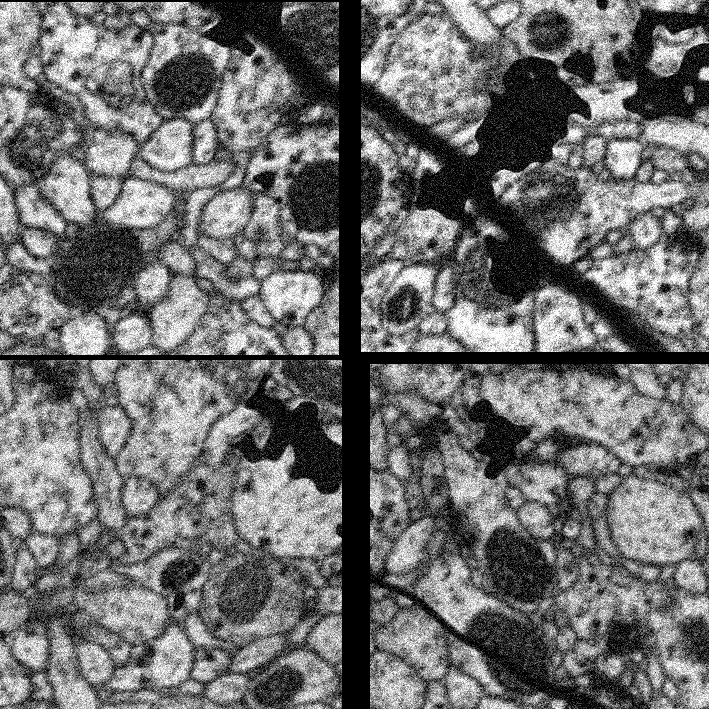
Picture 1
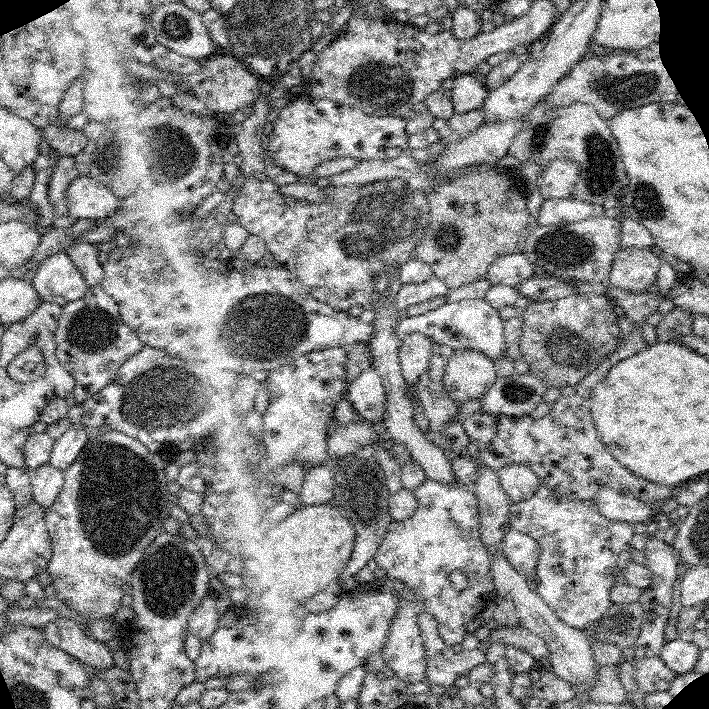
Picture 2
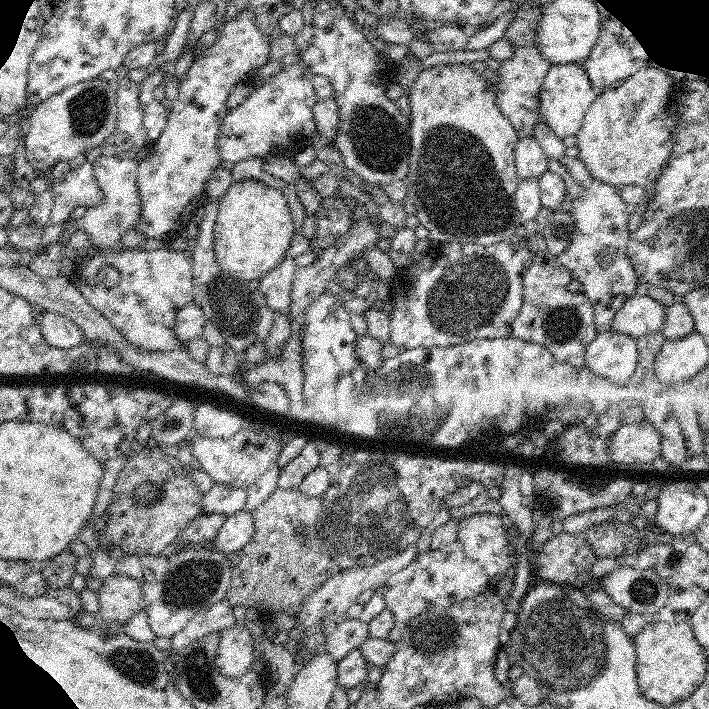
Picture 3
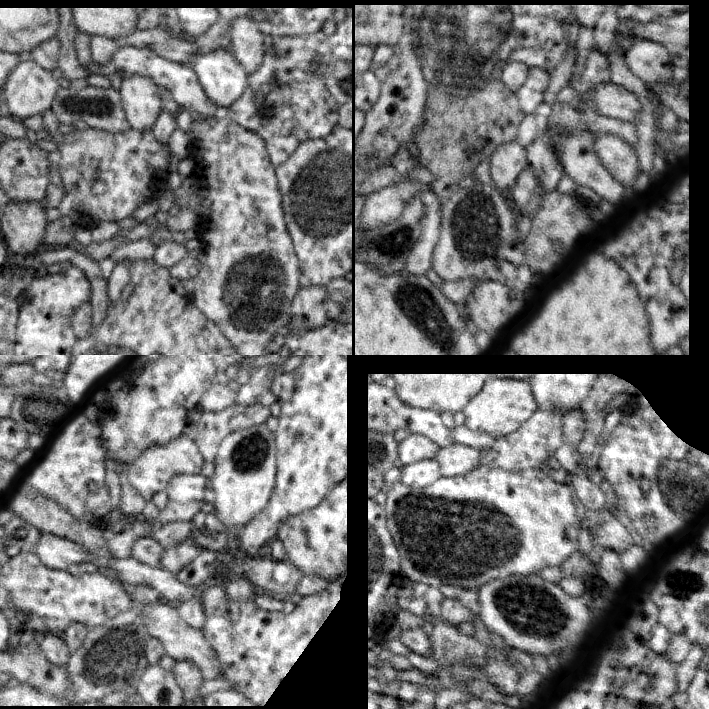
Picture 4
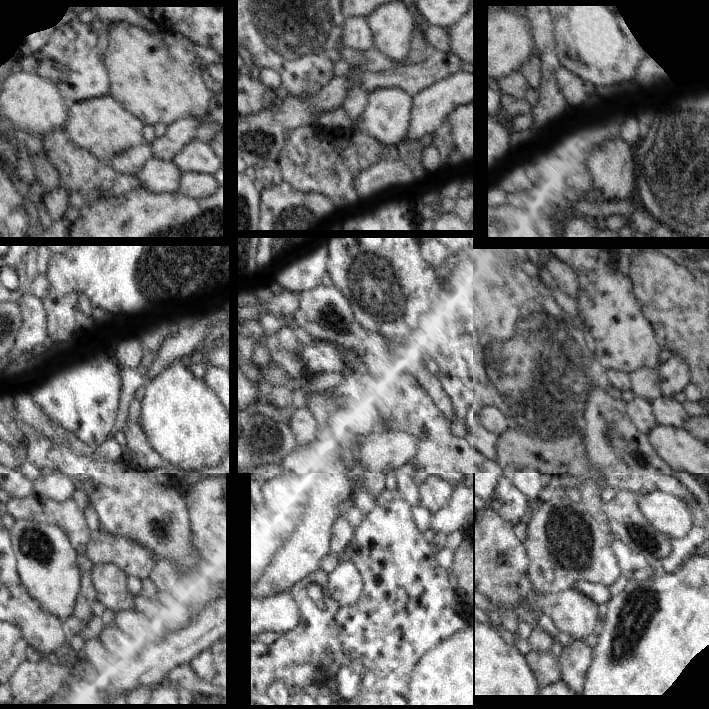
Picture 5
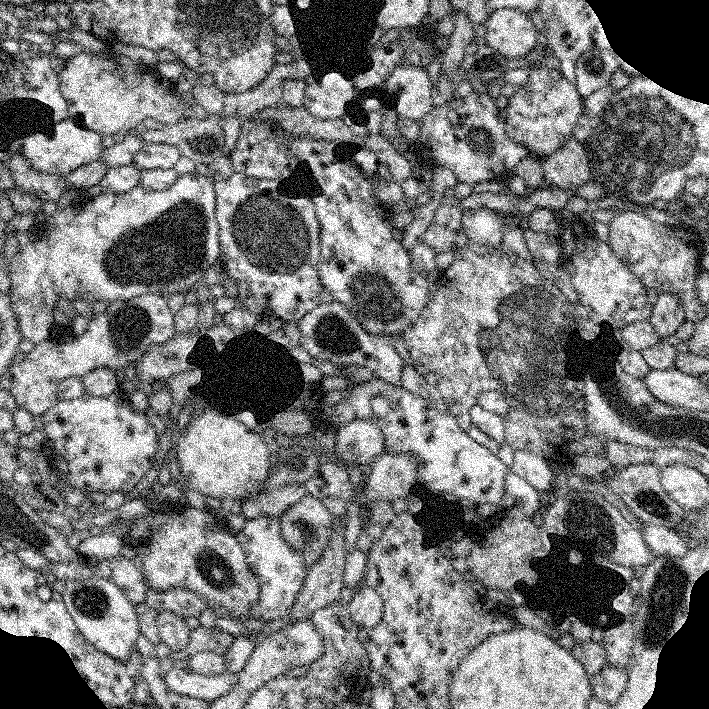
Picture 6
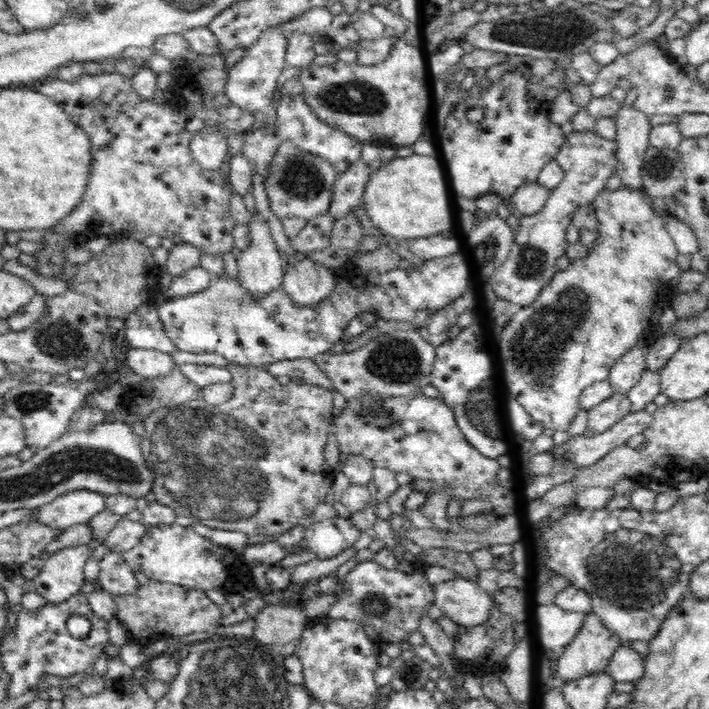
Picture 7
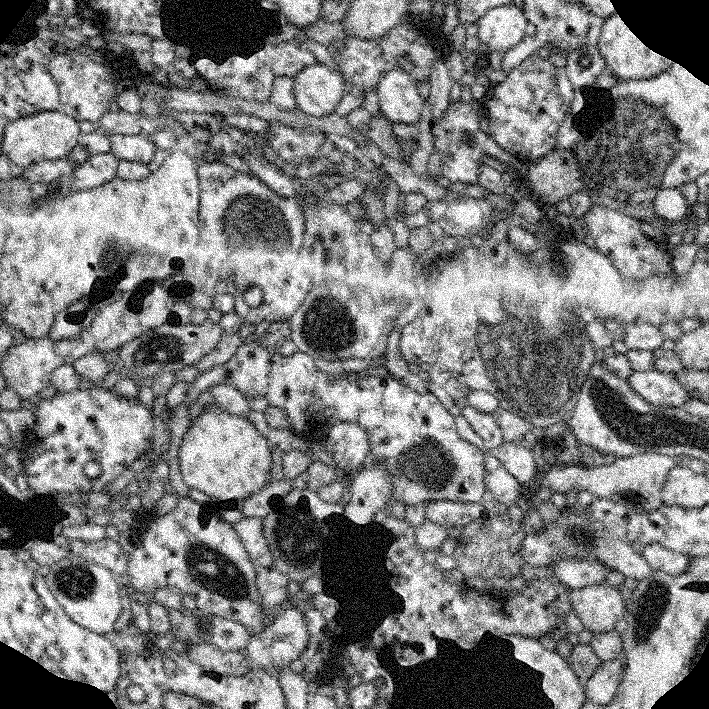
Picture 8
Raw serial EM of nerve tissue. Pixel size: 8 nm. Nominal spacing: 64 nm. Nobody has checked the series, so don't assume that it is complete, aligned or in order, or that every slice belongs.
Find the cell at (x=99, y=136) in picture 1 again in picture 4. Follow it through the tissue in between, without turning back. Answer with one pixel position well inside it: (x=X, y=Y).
(x=246, y=40)

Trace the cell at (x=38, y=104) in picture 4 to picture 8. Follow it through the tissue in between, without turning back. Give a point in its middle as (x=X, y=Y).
(x=501, y=27)

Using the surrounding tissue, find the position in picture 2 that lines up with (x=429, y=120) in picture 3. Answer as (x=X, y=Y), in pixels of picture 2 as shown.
(x=113, y=570)

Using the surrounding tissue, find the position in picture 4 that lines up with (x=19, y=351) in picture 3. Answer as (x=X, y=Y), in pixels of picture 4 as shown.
(x=48, y=594)

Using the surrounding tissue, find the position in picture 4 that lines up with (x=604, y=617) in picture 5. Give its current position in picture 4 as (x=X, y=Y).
(x=462, y=315)

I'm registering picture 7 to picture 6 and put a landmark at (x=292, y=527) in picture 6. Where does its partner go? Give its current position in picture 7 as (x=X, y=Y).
(x=320, y=178)

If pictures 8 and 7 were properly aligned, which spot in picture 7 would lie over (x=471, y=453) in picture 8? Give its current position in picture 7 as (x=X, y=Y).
(x=199, y=344)

